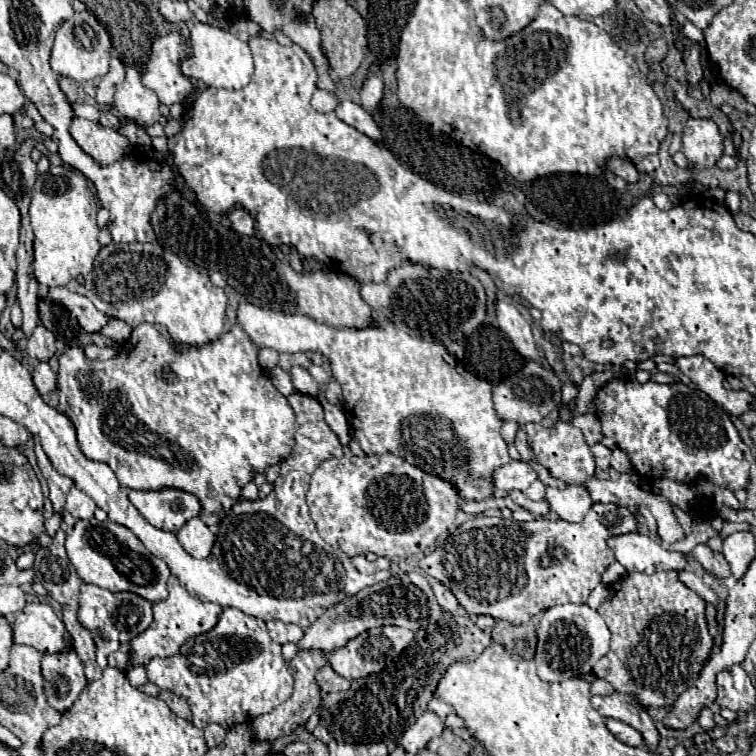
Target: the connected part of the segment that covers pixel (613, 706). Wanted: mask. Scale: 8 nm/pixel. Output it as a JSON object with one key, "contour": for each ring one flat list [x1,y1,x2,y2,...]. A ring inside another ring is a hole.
{"contour":[[612,693,606,697,592,697,590,703,602,717,624,721,630,727,634,727,636,731,640,731,644,737,644,745,648,749,658,747,658,741,660,741,658,731,650,719,650,715,646,713,646,709,642,705,638,705,632,695]]}

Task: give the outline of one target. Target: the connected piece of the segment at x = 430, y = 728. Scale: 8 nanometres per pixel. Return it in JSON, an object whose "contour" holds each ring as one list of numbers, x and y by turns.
{"contour":[[426,711,404,735,402,739,398,741,398,745,408,751,408,753,418,753,420,749,424,749,428,745,430,739,438,737,444,729,444,723,442,719,432,713,432,711]]}

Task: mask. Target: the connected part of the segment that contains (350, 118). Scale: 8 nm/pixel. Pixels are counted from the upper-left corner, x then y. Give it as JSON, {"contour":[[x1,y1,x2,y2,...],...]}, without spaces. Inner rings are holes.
{"contour":[[346,99,346,101,340,101,338,107,336,107,336,115,338,115,338,119,342,119,344,123,356,127,356,129,362,131,364,135,368,135,368,137,372,137,374,141,382,143,382,135,380,135,378,125,374,123,372,115,370,115,362,105,352,103,352,101,348,101,348,99]]}

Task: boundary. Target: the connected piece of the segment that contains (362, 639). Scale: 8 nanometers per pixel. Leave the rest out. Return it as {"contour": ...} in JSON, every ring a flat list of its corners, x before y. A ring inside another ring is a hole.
{"contour":[[378,627,378,629,370,629,360,633,358,637,354,637,352,641,348,641,344,647,336,649,330,653,328,661,330,667,344,679,360,679,366,677,370,673,378,673,380,669,384,669,384,665,392,659,396,659,414,639,414,633,410,629,402,629,402,627]]}

